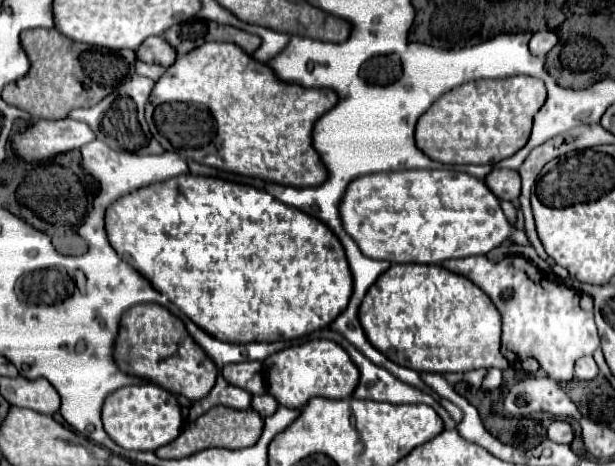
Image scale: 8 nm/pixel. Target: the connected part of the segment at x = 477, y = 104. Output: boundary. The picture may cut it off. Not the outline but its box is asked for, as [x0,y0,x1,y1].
[416,76,546,164]

